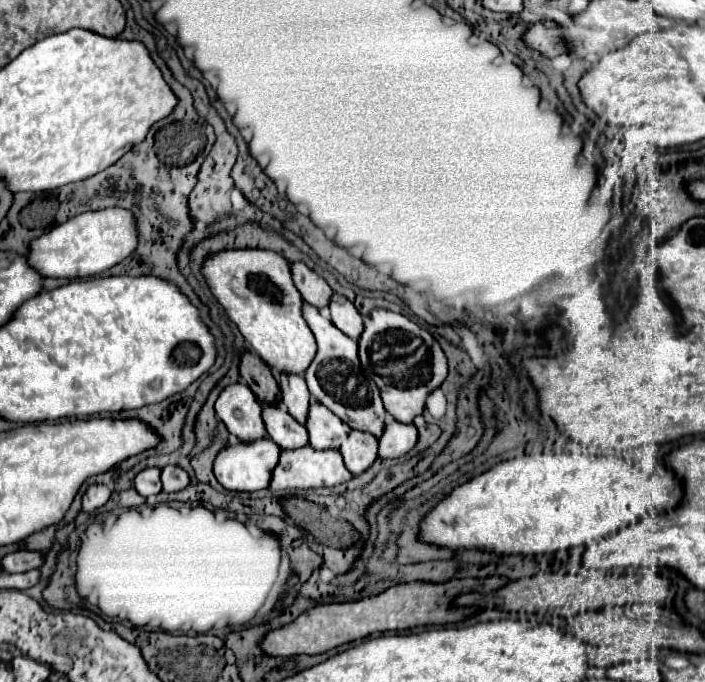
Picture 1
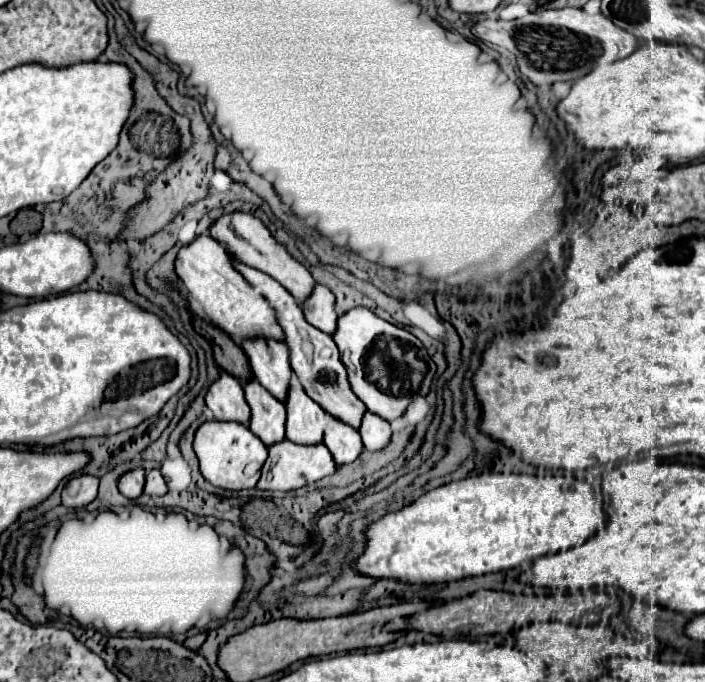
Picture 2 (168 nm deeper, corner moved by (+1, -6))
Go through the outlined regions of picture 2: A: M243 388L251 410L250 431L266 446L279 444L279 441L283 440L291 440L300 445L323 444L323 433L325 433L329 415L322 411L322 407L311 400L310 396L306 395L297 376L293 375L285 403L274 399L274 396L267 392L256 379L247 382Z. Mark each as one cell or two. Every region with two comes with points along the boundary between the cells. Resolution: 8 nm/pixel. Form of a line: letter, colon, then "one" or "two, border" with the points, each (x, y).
A: two, border (285, 403), (285, 437), (287, 439)

